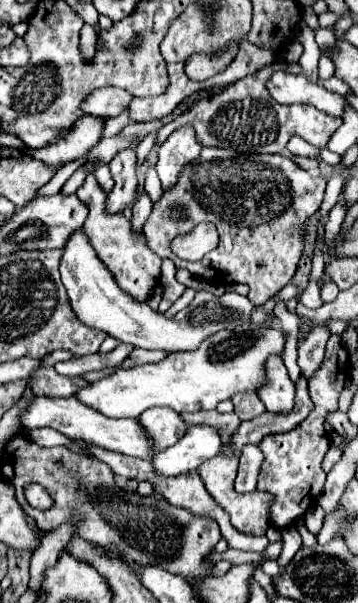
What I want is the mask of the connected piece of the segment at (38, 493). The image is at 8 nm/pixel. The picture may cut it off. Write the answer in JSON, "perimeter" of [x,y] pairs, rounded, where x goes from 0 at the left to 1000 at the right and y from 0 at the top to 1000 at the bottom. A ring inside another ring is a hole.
{"perimeter":[[[75,803],[75,806],[70,806],[70,823],[75,823],[75,829],[81,829],[98,842],[120,847],[142,842],[142,833],[148,833],[148,829],[137,826],[137,819],[131,819],[109,803]]]}

